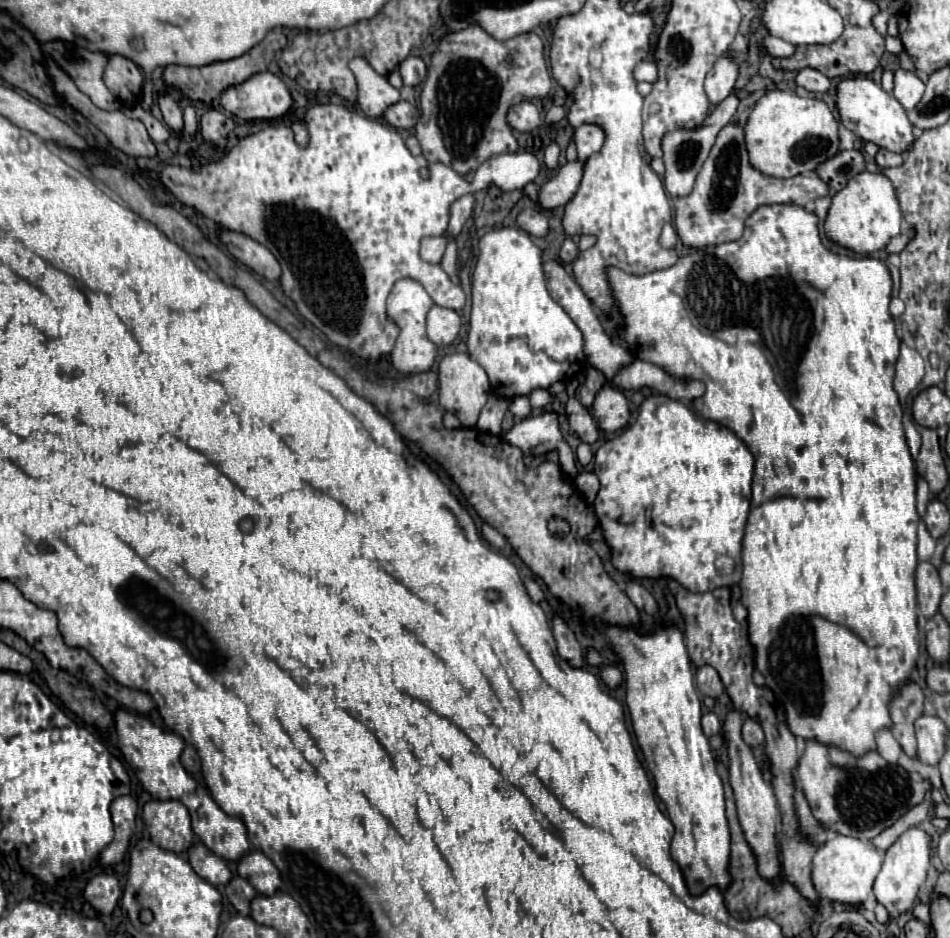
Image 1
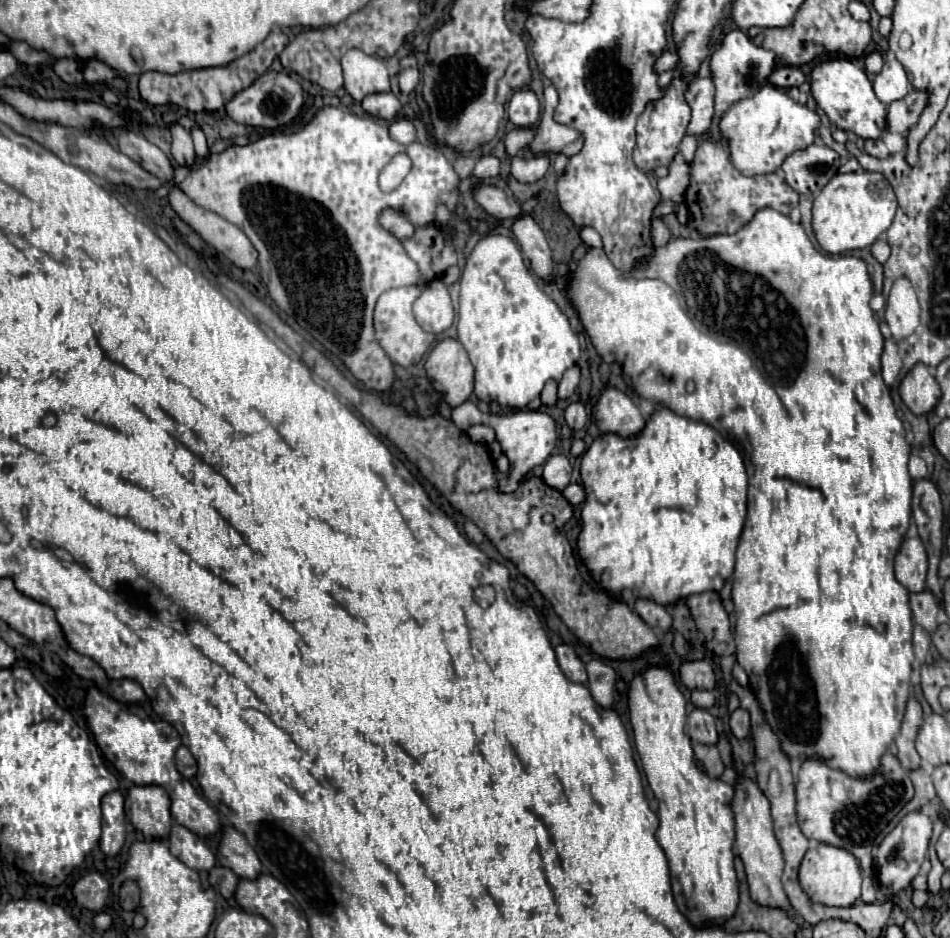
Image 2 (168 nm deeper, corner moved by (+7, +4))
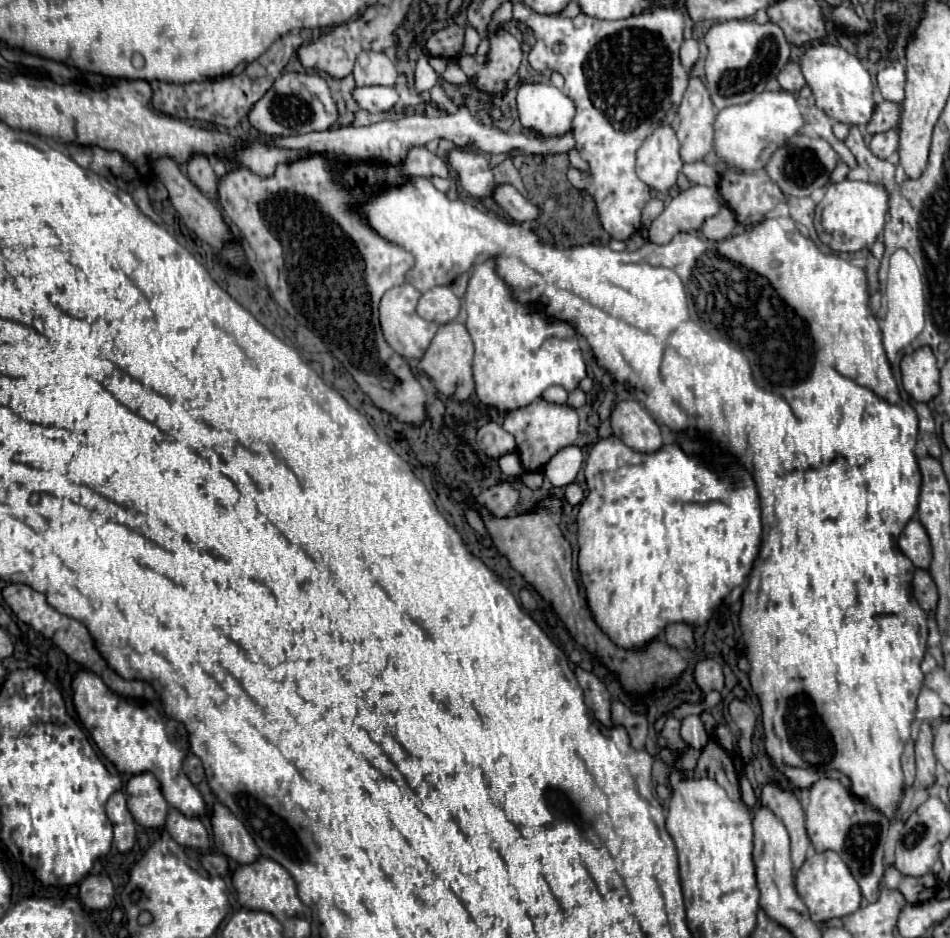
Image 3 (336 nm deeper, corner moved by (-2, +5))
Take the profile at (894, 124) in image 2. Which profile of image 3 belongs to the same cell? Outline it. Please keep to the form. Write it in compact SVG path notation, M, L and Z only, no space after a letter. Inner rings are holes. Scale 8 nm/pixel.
M892 101L878 103L876 105L876 113L872 115L872 121L868 123L870 135L896 129L898 123L900 123L900 115L902 115L902 111L900 111L898 103L892 103Z

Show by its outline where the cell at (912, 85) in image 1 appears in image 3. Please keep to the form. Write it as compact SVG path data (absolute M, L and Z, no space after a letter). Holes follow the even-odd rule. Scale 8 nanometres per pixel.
M892 61L888 67L878 71L878 89L886 101L902 103L904 101L904 83L906 83L906 73L904 65L900 61Z

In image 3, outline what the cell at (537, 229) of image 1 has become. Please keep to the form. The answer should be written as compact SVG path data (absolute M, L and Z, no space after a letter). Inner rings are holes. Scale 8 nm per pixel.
M460 149L450 151L448 157L450 167L458 173L460 185L474 197L484 199L492 197L498 189L498 181L492 175L492 169L488 161L478 153L466 153Z

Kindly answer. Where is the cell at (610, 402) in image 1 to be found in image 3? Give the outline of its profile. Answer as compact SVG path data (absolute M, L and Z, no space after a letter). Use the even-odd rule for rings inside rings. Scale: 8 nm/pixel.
M618 401L612 409L610 423L614 435L640 453L652 453L662 445L658 423L638 401Z

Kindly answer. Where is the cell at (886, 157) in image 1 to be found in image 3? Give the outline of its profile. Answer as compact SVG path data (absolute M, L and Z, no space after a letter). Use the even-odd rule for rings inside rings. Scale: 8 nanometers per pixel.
M890 129L890 131L886 131L886 133L874 135L872 141L870 141L870 149L872 149L872 153L874 153L876 157L880 157L880 159L890 159L890 157L894 157L894 153L898 151L898 143L900 143L898 131L896 131L896 129Z

